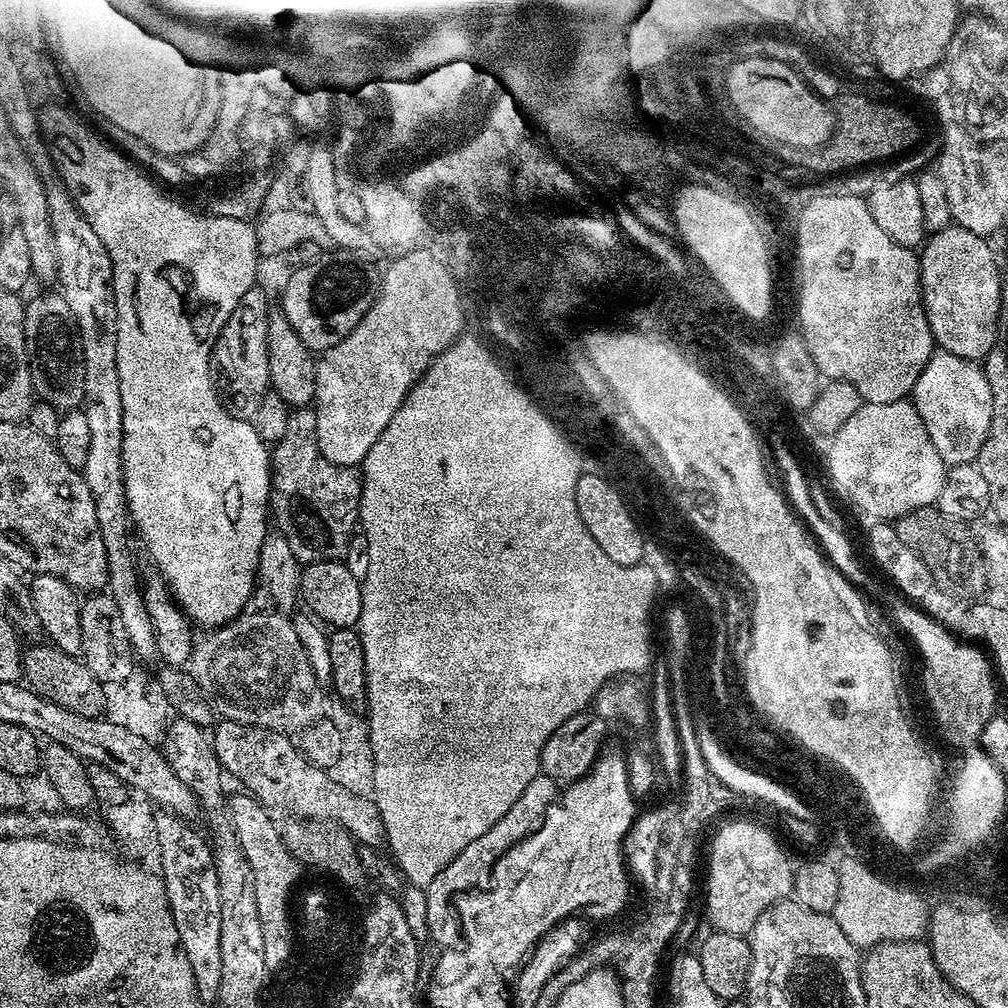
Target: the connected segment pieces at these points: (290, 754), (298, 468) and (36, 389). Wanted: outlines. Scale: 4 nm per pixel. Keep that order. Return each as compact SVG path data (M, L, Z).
M222 720L217 723L216 732L213 731L213 744L215 746L215 754L219 758L219 762L225 768L225 771L240 780L247 788L251 795L272 810L282 808L287 813L298 817L299 819L327 819L331 802L335 805L334 812L340 816L339 823L359 842L363 845L379 845L384 835L384 824L381 822L380 811L376 808L375 801L368 796L352 794L346 788L340 786L338 782L332 782L327 770L309 762L300 751L297 743L286 734L265 729L264 727L256 727L252 725L244 725L242 723L234 723L230 720Z
M292 408L286 434L271 449L272 499L270 512L301 565L343 560L360 518L362 476L356 468L334 466L322 458L316 437L316 409Z
M52 294L29 299L24 306L24 333L33 393L58 409L79 409L84 402L82 342L66 298Z

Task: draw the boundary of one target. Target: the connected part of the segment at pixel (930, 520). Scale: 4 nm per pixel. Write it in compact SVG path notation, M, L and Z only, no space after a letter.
M935 506L910 510L910 514L895 521L894 527L898 538L906 542L922 562L926 562L926 570L930 570L932 579L951 588L957 596L980 598L984 587L990 584L988 565L984 563L984 553L980 550L977 537L963 520L955 520L942 514Z

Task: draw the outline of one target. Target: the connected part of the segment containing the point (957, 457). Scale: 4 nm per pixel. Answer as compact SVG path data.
M933 351L930 362L926 362L922 374L918 374L910 399L944 465L976 461L994 418L994 394L990 394L990 382L986 382L986 374L977 361L958 358L958 354Z

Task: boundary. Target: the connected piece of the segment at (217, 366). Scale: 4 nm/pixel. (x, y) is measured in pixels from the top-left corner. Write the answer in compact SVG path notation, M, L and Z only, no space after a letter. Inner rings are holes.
M254 286L238 298L234 314L222 326L220 337L212 348L212 379L229 412L241 417L256 415L262 398L270 391L270 354L268 353L268 296Z

